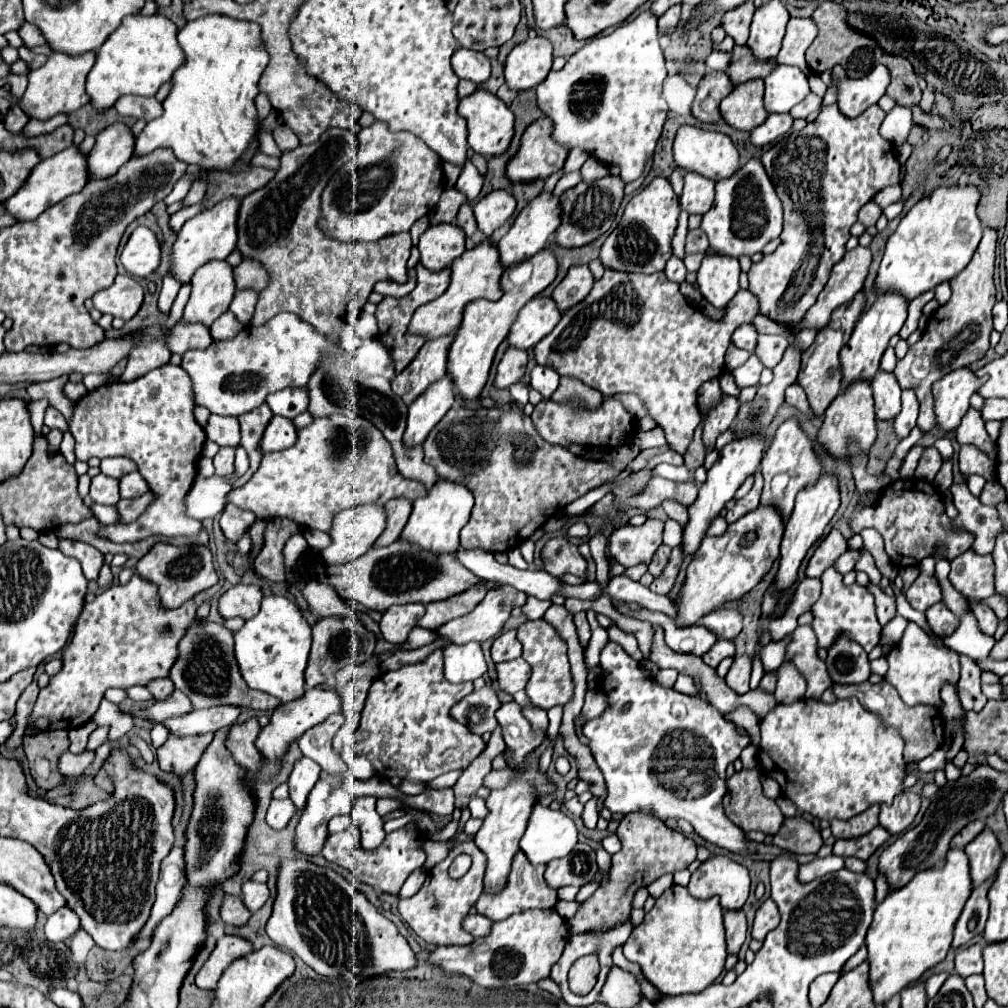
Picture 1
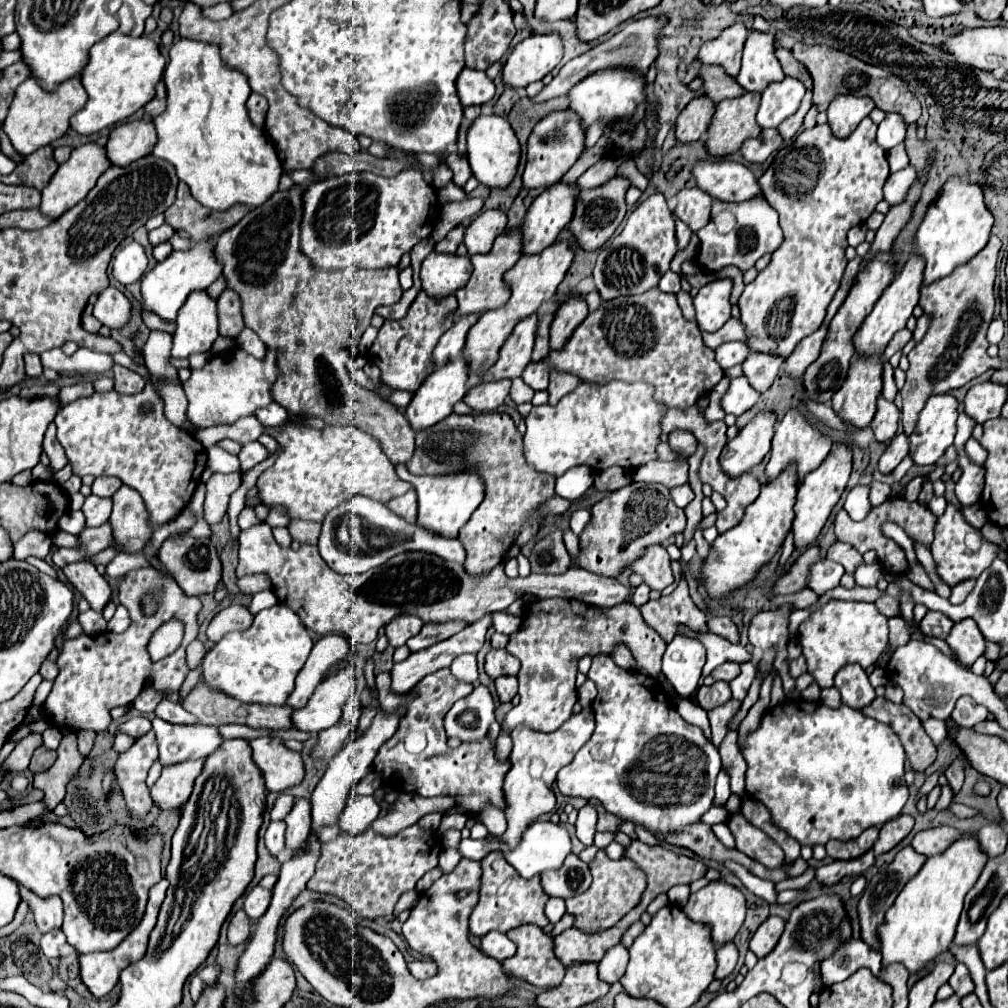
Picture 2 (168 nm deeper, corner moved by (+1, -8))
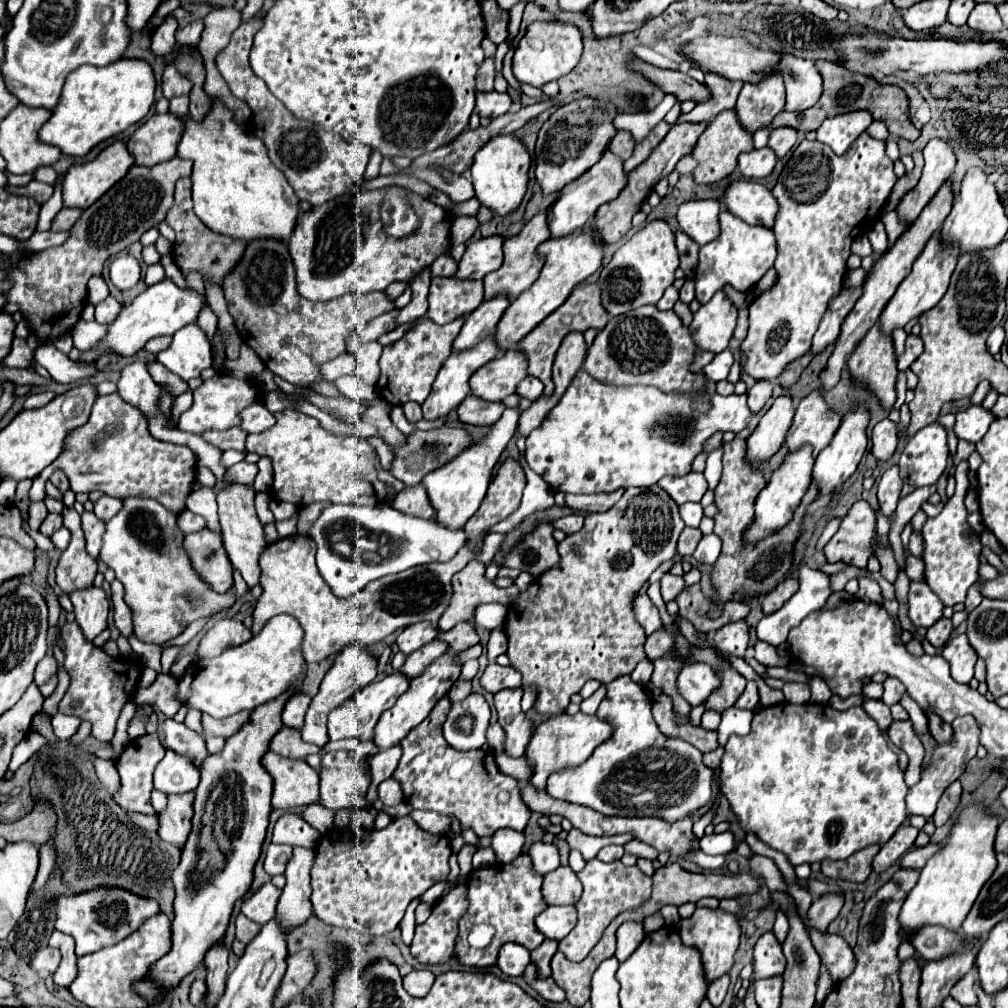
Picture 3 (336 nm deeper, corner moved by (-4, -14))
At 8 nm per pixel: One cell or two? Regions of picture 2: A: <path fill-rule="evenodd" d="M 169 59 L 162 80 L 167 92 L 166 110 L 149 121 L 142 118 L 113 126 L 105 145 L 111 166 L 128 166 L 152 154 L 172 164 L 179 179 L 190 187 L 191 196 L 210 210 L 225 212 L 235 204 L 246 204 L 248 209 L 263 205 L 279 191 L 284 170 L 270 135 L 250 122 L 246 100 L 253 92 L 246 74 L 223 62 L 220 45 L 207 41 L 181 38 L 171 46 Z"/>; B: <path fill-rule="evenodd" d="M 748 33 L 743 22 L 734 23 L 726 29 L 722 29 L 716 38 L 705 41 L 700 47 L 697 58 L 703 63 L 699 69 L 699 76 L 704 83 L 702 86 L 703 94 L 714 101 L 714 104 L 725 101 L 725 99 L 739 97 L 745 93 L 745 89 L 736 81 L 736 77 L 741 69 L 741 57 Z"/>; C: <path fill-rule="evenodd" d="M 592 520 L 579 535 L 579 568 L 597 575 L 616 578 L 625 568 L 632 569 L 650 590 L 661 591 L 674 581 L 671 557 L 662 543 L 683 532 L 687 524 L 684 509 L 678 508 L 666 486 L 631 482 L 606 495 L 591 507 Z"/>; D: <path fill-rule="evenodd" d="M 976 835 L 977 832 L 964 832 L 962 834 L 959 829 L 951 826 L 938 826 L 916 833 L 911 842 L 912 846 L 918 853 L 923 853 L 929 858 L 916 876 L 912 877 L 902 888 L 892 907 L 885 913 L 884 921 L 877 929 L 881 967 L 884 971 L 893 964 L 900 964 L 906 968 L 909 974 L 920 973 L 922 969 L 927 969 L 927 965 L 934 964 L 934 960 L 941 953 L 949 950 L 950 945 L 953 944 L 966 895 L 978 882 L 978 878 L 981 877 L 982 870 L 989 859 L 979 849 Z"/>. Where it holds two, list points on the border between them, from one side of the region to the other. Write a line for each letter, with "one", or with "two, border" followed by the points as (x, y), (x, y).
A: two, border (152, 119), (156, 137), (150, 149), (151, 153)
B: two, border (703, 65), (716, 64), (727, 74), (735, 78)
C: two, border (661, 544), (651, 544), (629, 566)
D: two, border (963, 835), (940, 854), (934, 854), (929, 858)

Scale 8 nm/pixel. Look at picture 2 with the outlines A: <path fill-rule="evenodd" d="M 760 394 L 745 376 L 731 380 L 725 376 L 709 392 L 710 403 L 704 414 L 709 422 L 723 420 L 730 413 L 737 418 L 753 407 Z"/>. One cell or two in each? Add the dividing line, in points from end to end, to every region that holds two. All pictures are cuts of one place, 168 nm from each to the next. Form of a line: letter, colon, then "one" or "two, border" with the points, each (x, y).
A: two, border (730, 380), (720, 398), (722, 410), (726, 414)

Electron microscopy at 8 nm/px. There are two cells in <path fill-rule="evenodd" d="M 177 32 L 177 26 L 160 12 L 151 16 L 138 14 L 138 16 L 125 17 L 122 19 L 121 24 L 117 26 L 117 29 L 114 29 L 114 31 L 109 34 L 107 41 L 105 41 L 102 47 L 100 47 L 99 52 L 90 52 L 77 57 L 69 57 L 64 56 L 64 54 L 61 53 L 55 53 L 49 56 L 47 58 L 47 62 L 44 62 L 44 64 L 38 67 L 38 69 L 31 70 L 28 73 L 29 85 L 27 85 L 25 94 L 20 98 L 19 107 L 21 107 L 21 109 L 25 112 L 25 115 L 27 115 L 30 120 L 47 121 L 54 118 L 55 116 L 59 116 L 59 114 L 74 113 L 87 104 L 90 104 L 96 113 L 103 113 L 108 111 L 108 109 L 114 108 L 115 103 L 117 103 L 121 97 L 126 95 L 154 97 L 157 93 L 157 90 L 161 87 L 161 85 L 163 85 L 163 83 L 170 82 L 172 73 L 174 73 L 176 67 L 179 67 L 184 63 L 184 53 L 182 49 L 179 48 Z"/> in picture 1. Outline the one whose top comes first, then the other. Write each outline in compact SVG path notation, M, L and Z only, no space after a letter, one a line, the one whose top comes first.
M156 13L151 16L138 14L122 19L121 24L114 29L99 52L96 52L93 68L86 77L86 90L88 100L96 113L103 113L114 108L115 103L126 95L154 97L163 83L170 82L176 67L184 63L184 53L177 41L177 26L163 14Z
M96 52L69 57L61 53L52 54L47 62L28 73L29 85L20 98L19 107L30 120L47 121L59 114L70 114L90 104L86 90L86 77L93 68Z

